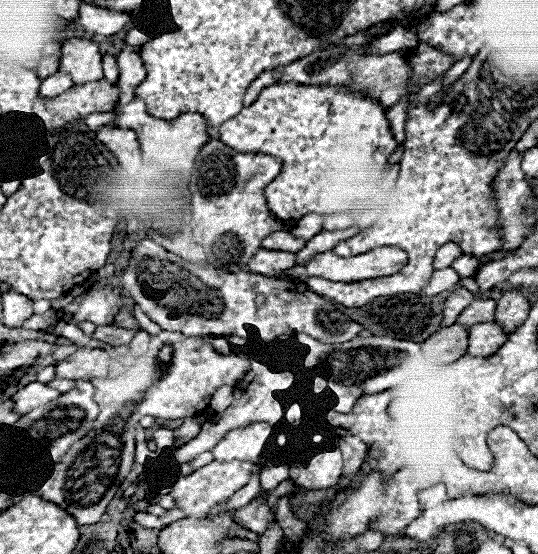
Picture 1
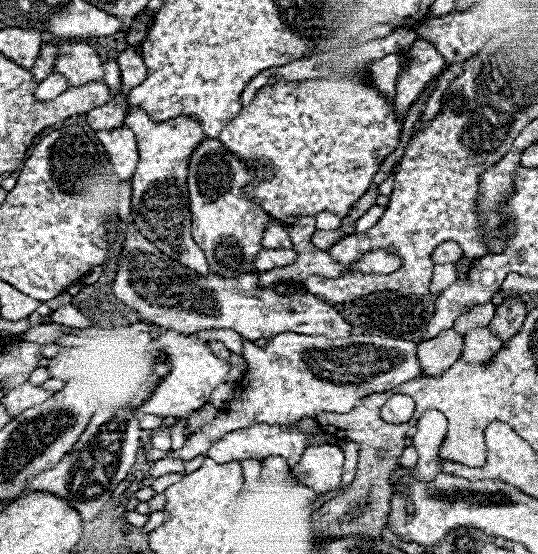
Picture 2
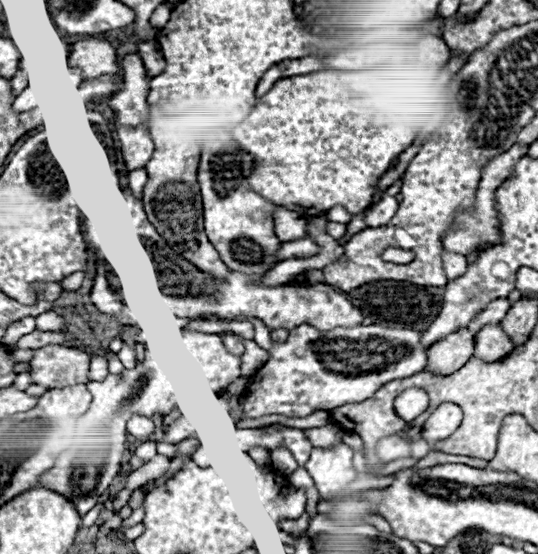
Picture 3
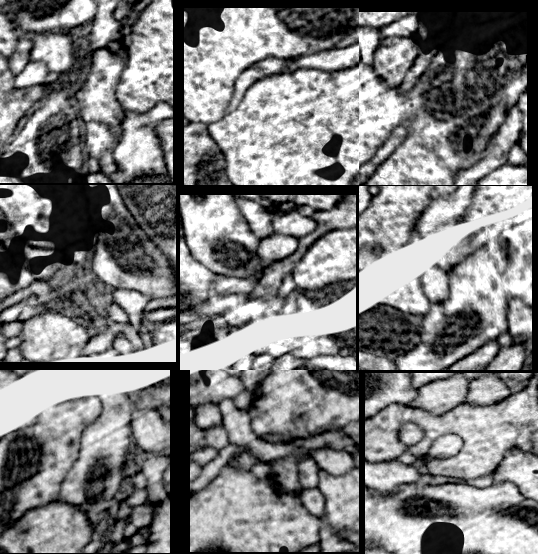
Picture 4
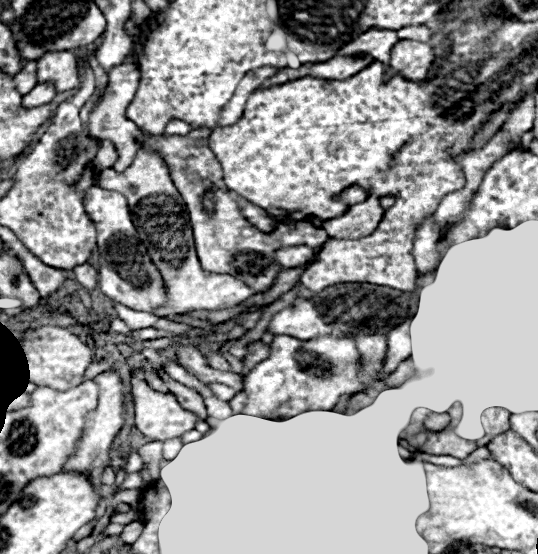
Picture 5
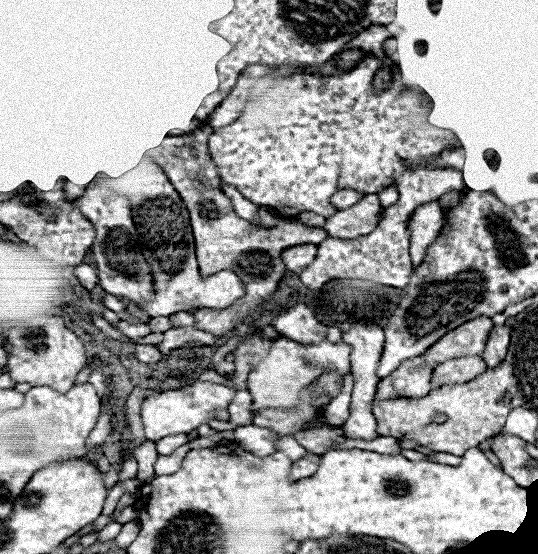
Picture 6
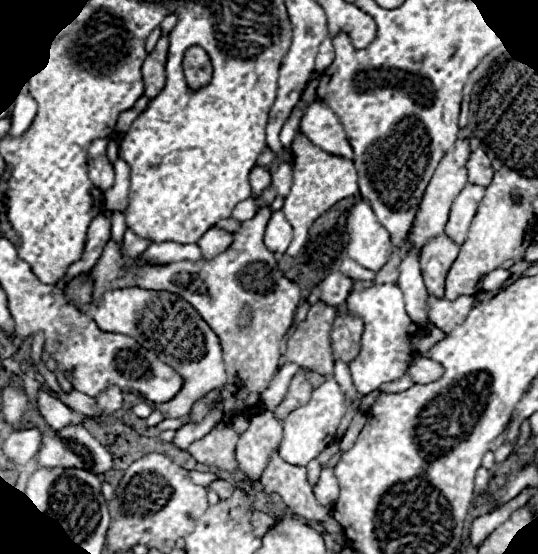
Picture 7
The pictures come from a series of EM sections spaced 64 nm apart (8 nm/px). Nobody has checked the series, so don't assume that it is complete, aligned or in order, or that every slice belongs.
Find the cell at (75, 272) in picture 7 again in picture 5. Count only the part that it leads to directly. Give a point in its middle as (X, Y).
(177, 127)

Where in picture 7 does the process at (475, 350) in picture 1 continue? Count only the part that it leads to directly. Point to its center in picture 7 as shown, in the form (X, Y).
(464, 209)

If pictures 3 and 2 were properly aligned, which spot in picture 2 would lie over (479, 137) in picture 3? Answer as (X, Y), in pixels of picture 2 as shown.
(471, 141)

